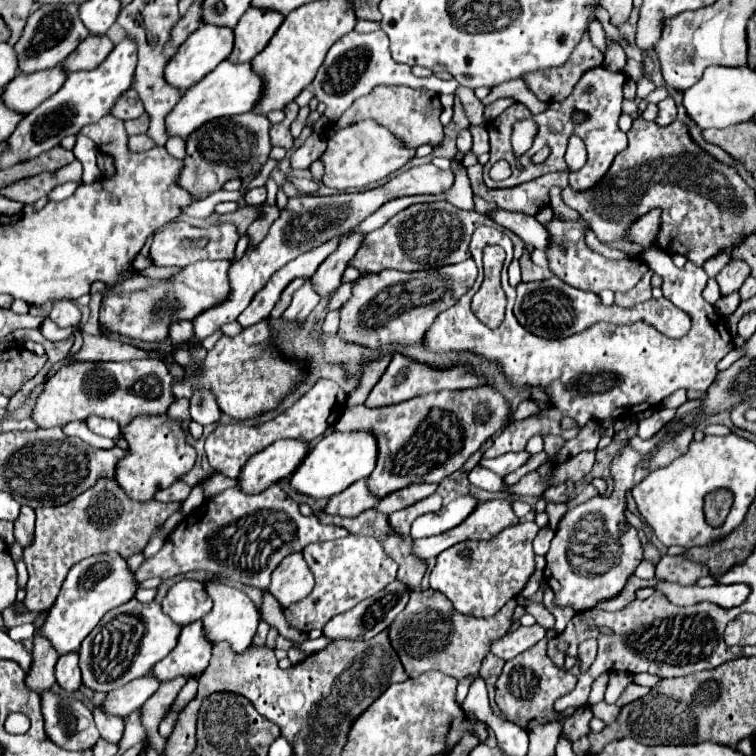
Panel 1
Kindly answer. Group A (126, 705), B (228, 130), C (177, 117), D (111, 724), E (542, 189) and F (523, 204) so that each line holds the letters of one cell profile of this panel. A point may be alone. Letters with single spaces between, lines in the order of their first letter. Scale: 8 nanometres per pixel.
A
B
C
D
E F

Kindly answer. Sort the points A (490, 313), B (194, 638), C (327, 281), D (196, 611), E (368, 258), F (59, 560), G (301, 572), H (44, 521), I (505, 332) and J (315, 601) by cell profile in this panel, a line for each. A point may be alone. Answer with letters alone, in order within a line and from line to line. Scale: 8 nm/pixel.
A
B
C
D
E
F H
G
I
J

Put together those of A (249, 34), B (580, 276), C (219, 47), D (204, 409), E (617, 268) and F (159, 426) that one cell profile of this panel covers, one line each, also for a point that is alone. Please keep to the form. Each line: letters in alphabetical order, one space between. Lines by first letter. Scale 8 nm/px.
A
B E
C
D
F

